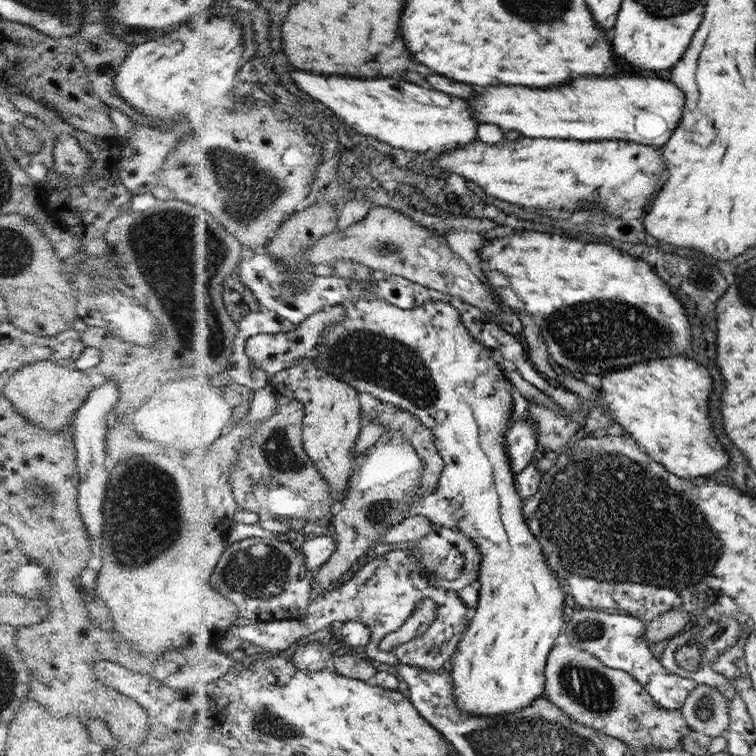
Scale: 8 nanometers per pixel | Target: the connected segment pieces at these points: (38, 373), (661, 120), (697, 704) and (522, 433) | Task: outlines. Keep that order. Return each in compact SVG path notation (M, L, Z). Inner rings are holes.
M40 360L18 368L8 382L4 384L3 393L20 415L32 424L50 431L63 429L73 420L72 415L80 409L93 388L88 375L76 367L60 366L52 360Z
M596 76L576 78L564 86L528 88L528 86L474 86L476 94L468 100L476 110L476 122L496 124L502 130L518 130L526 138L564 138L564 140L622 140L643 143L644 146L663 146L682 124L687 95L676 83L654 76Z
M698 684L695 690L688 694L681 711L684 718L687 718L691 724L693 731L714 739L728 730L727 706L720 690L710 685Z
M524 418L510 426L510 432L507 433L507 452L511 456L516 476L534 459L538 441L539 431L536 430L536 422Z

